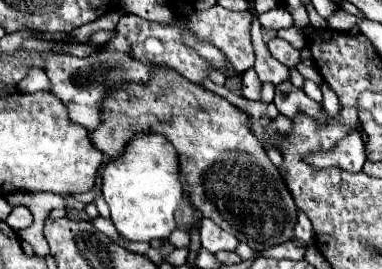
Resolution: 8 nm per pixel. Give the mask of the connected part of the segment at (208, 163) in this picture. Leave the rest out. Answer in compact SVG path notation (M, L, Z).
M153 70L153 84L117 90L117 94L113 94L109 102L105 102L105 122L101 122L101 130L91 132L89 136L105 156L115 160L123 156L125 146L137 134L153 132L165 136L175 146L181 160L181 172L187 182L187 192L191 196L191 204L195 204L205 218L211 218L217 226L229 230L239 242L249 244L255 252L293 240L293 230L297 224L297 206L279 170L271 164L263 144L249 128L249 118L245 112L241 112L221 96L205 90L203 86L181 78L181 74L173 70Z

